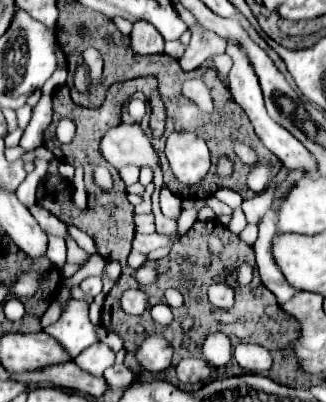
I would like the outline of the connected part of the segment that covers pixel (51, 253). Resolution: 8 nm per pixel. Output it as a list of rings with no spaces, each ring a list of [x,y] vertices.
[[[47,236],[47,258],[57,266],[63,268],[65,264],[65,240],[59,236]]]

